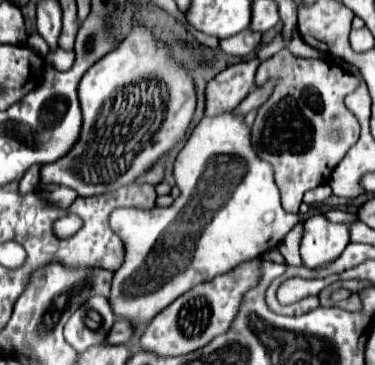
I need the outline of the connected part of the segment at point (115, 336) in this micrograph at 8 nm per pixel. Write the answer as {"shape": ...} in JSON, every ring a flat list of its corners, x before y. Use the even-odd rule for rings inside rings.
{"shape":[[116,320,116,324,112,326,112,332,108,334,108,344,126,344,130,342,134,336,134,328,126,322,126,320]]}

